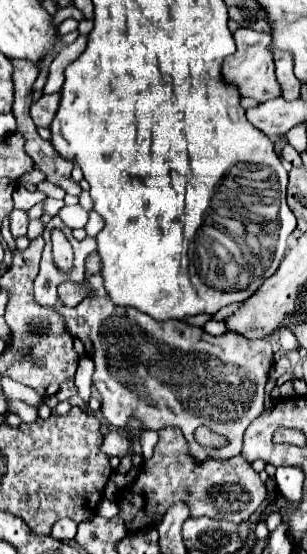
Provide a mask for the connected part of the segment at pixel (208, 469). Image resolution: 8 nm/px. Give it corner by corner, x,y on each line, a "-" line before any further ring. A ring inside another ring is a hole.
176,426
158,430
156,454
146,460
140,468
140,480
120,492
119,516
124,520
130,532
140,532
156,524
164,512
176,504
186,502
192,516
210,516
216,520
228,522
246,522
264,502
266,488
258,472
242,458
230,460
204,460
196,462
188,456
188,444
182,436
182,430

